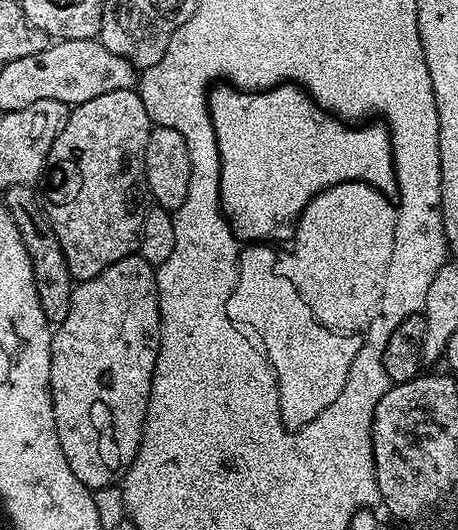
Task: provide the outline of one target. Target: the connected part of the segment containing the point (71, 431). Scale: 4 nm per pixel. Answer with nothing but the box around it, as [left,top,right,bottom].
[49,253,161,490]

